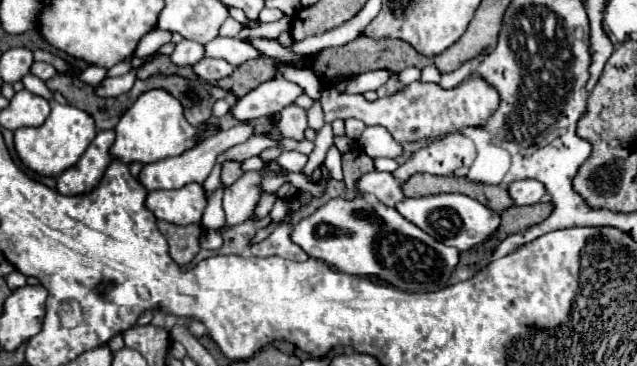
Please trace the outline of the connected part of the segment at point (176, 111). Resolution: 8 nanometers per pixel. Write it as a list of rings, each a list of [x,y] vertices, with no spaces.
[[[152,89],[122,115],[122,119],[116,125],[116,141],[110,149],[112,159],[120,159],[126,165],[132,163],[156,163],[166,157],[174,157],[184,153],[184,149],[192,149],[192,145],[198,145],[200,127],[194,127],[186,121],[182,105],[178,99],[174,99],[164,89]]]

